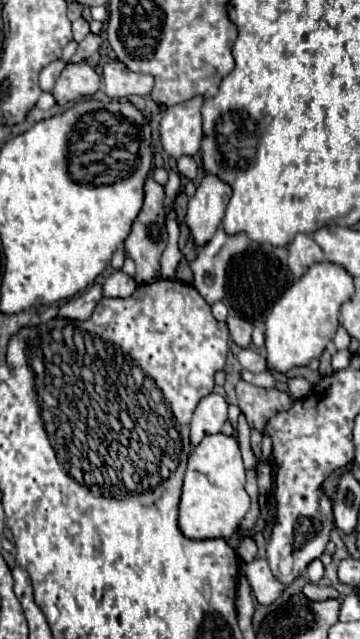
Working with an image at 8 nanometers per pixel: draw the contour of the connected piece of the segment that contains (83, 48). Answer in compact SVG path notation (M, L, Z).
M88 33L80 43L78 43L78 51L74 53L74 57L72 57L72 61L82 61L82 59L90 59L96 51L98 51L98 47L100 47L100 43L102 43L102 39L100 39L100 35L94 35L94 33Z

